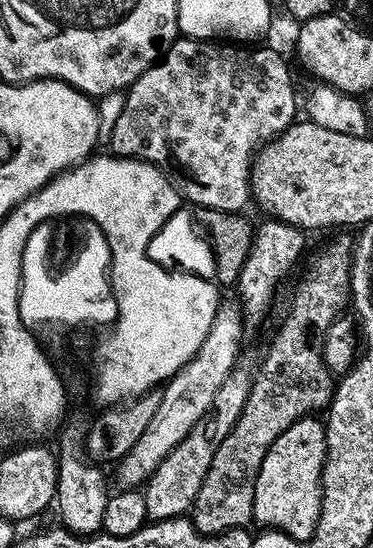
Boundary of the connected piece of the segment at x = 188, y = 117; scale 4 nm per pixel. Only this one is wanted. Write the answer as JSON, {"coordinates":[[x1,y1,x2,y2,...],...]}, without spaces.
{"coordinates":[[178,37,173,40,172,43,169,44,168,47,165,48,160,59,157,60,156,63,150,65,149,68,138,79,136,79,130,87,124,92,125,100,123,101,123,113,119,113,119,121,115,121,115,129,111,129,111,137,107,141,107,147,112,154,121,155,125,159,142,159,143,161,150,163,151,165,158,167,159,170,165,174,166,177,169,178,170,181,173,182,173,187,181,194,182,200,186,204,193,203,192,206,194,208,198,207,206,207,207,209,215,209,216,211,227,211,230,213,241,213,246,209,245,206,250,206,251,196,249,194,249,171,253,167,253,157,255,152,260,149,264,145,264,143,269,142,269,140,275,138,277,135,283,134,286,128,290,127,290,125,295,122,299,115,299,95,297,99,297,91,293,88,293,75,289,72,289,67,285,64,285,59,280,55,277,51,272,51,269,47,261,47,258,51,248,51,248,46,245,45,226,45,221,41,206,41,203,39,191,39,188,37]]}

